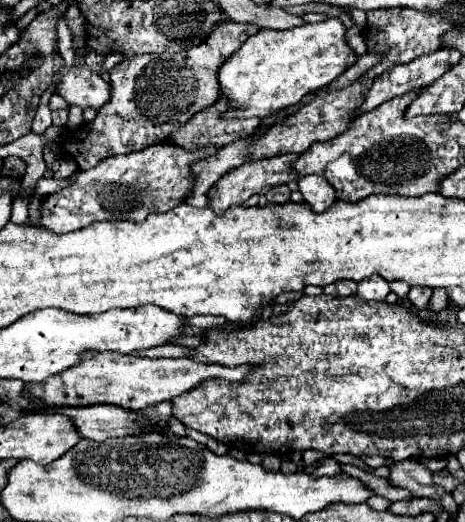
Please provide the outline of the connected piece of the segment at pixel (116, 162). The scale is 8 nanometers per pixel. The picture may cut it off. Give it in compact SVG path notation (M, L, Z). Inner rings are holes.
M154 144L148 146L140 152L132 152L128 156L110 156L108 160L102 160L100 164L96 164L90 170L76 170L70 180L72 184L46 196L42 200L42 210L40 210L40 228L46 228L50 232L56 234L64 234L64 232L72 232L78 228L84 228L92 222L98 220L134 220L134 222L142 222L150 212L168 212L172 210L176 204L182 204L184 198L188 196L188 192L192 190L192 172L190 172L190 164L200 160L202 156L214 154L218 148L216 146L208 146L196 152L188 152L184 148L176 148L174 144Z

